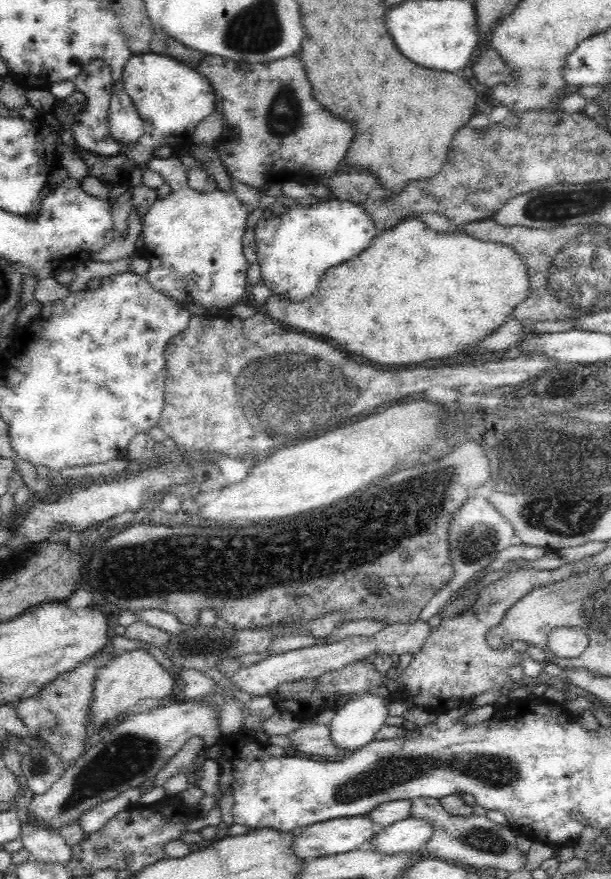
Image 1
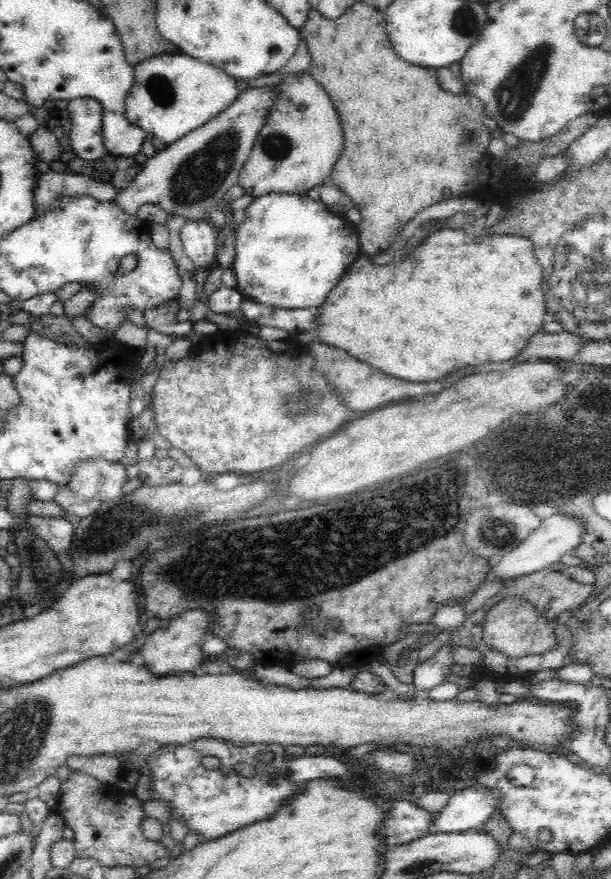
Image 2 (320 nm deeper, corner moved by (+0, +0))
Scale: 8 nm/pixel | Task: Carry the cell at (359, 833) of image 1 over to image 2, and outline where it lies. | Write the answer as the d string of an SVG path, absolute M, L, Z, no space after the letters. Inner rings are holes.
M394 801L379 832L388 846L403 845L430 834L435 818L434 812L420 808L415 801Z

